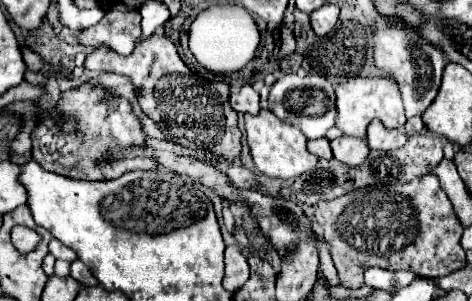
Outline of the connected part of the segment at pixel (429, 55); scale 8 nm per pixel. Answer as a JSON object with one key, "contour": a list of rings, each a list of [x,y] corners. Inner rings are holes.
{"contour":[[[376,18],[376,28],[378,32],[374,34],[374,60],[378,68],[384,68],[388,74],[394,76],[398,82],[398,88],[404,98],[404,108],[406,116],[420,116],[436,98],[440,80],[442,80],[442,70],[446,66],[444,56],[436,52],[430,44],[424,44],[420,36],[412,36],[410,28],[388,28],[380,18]]]}

